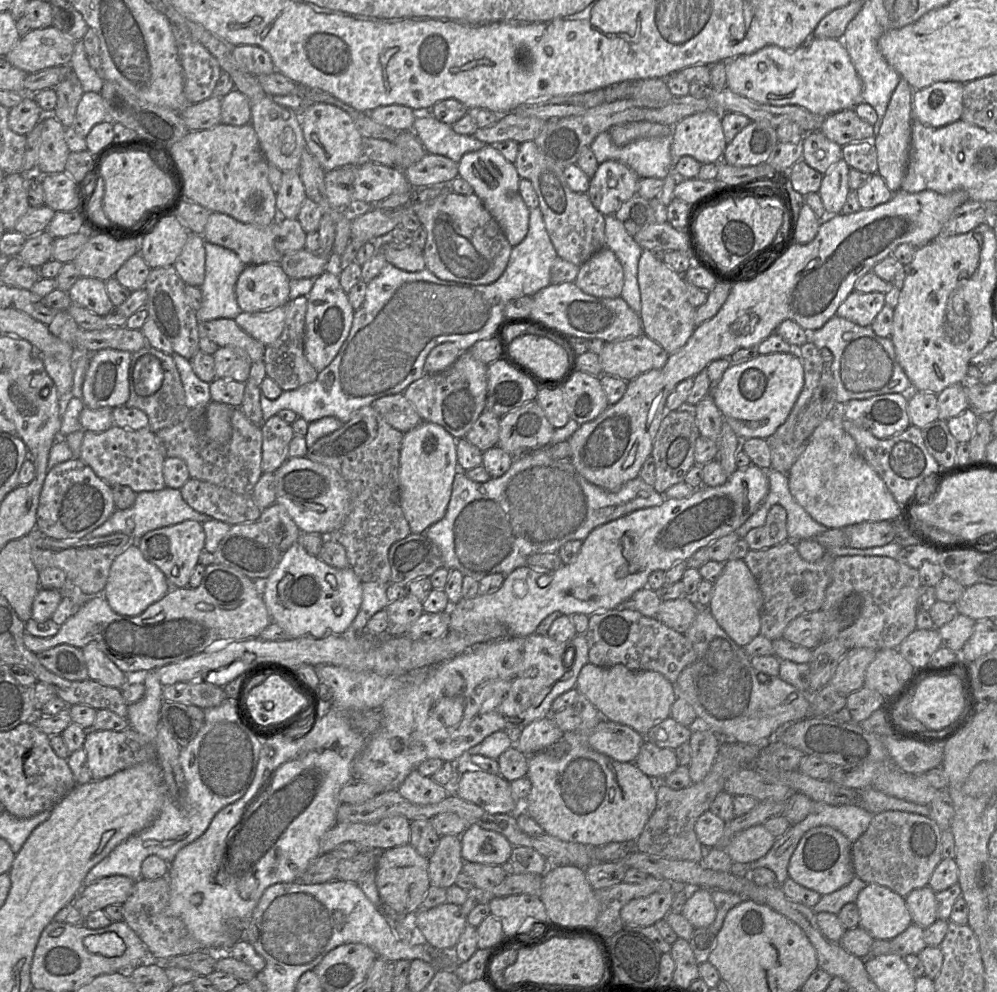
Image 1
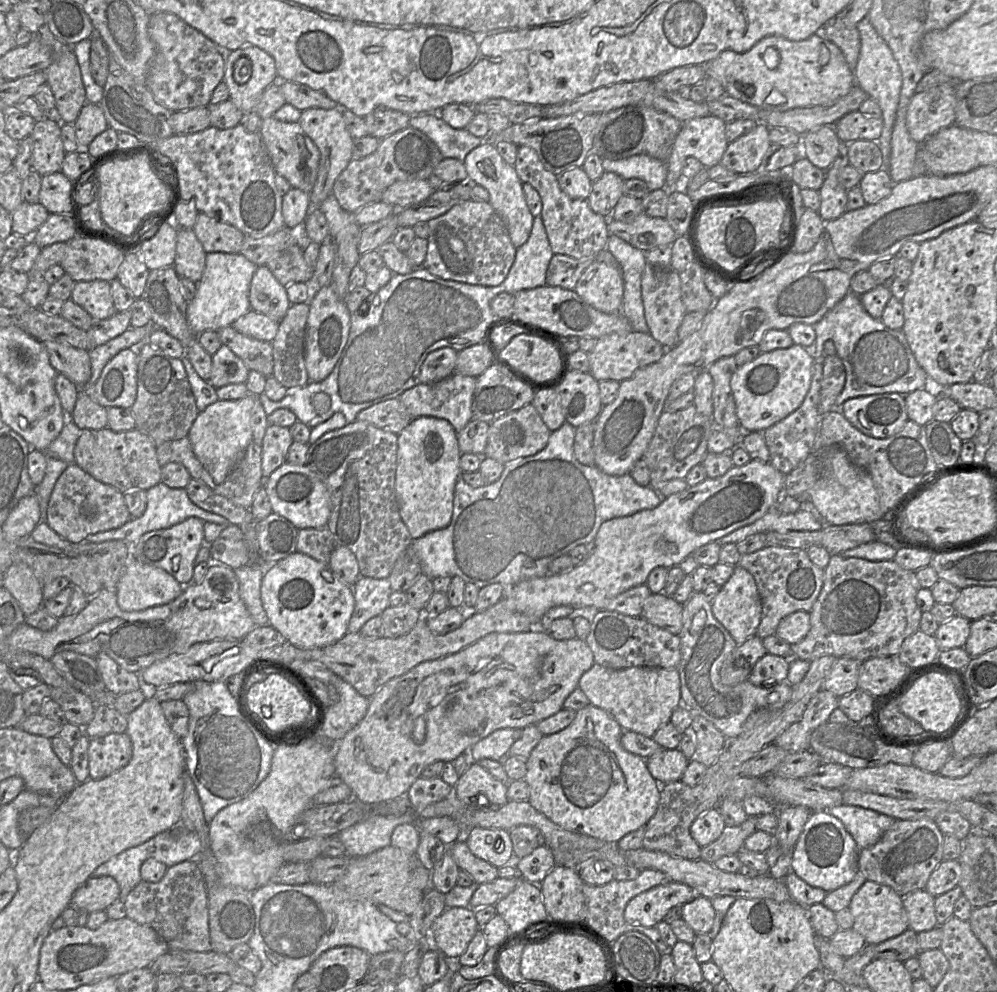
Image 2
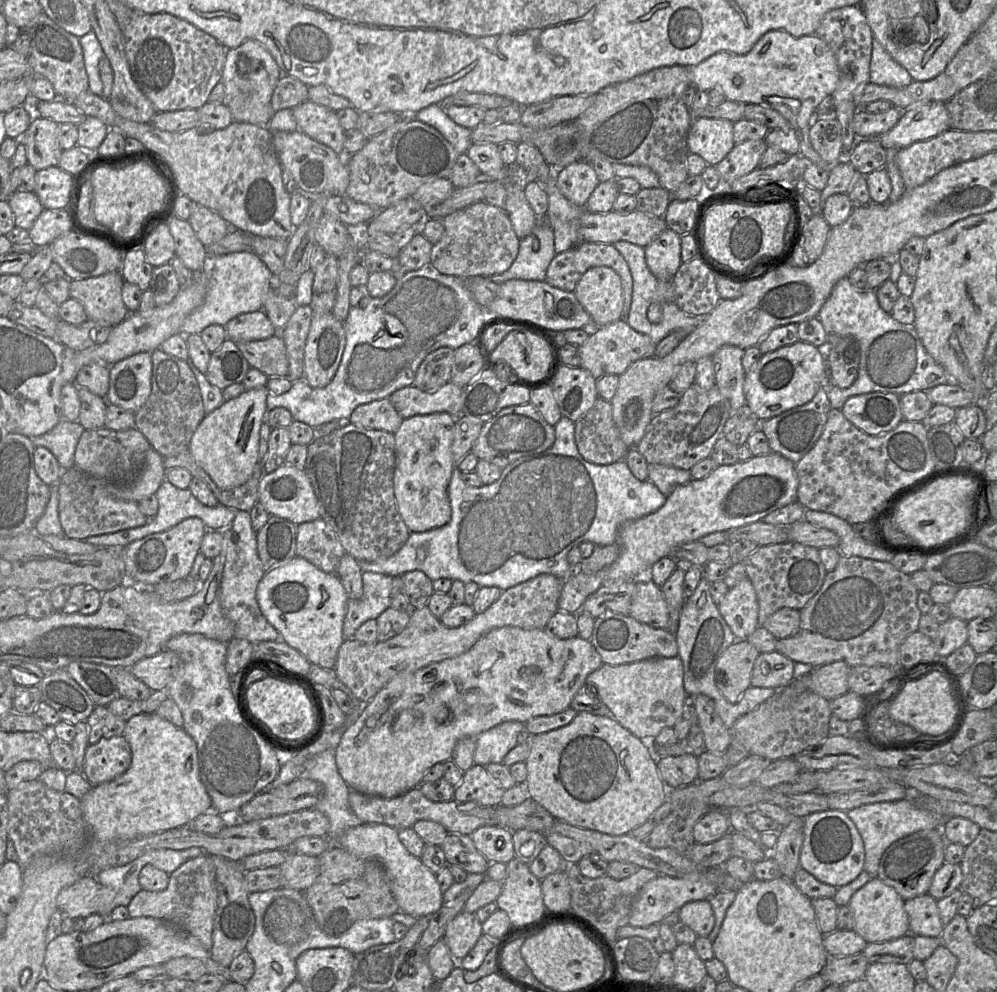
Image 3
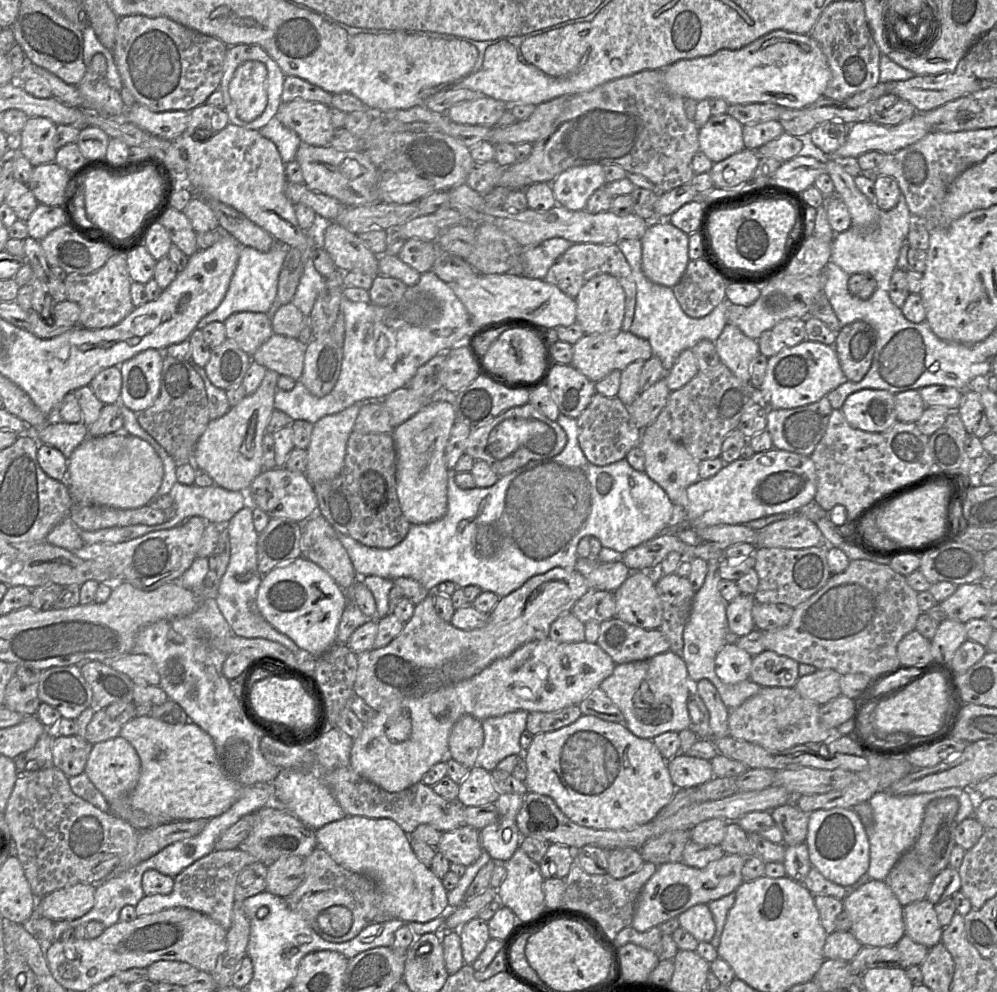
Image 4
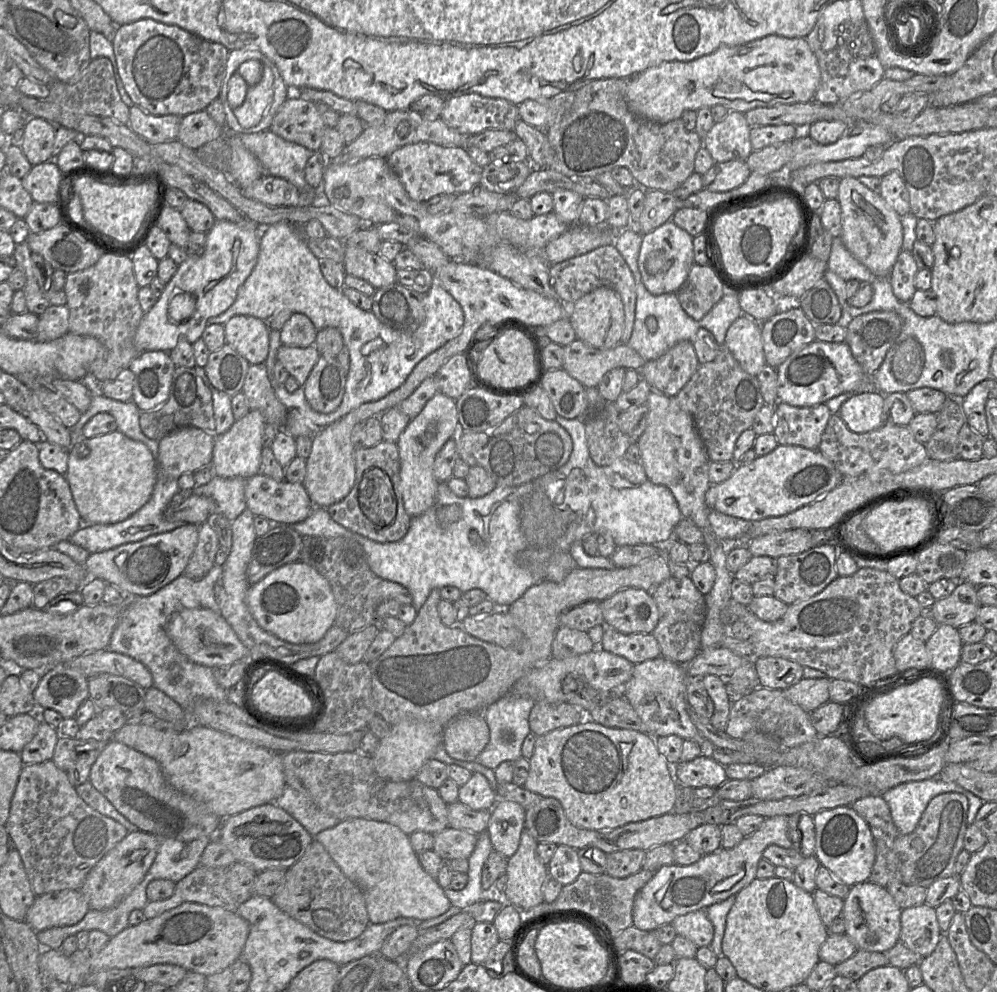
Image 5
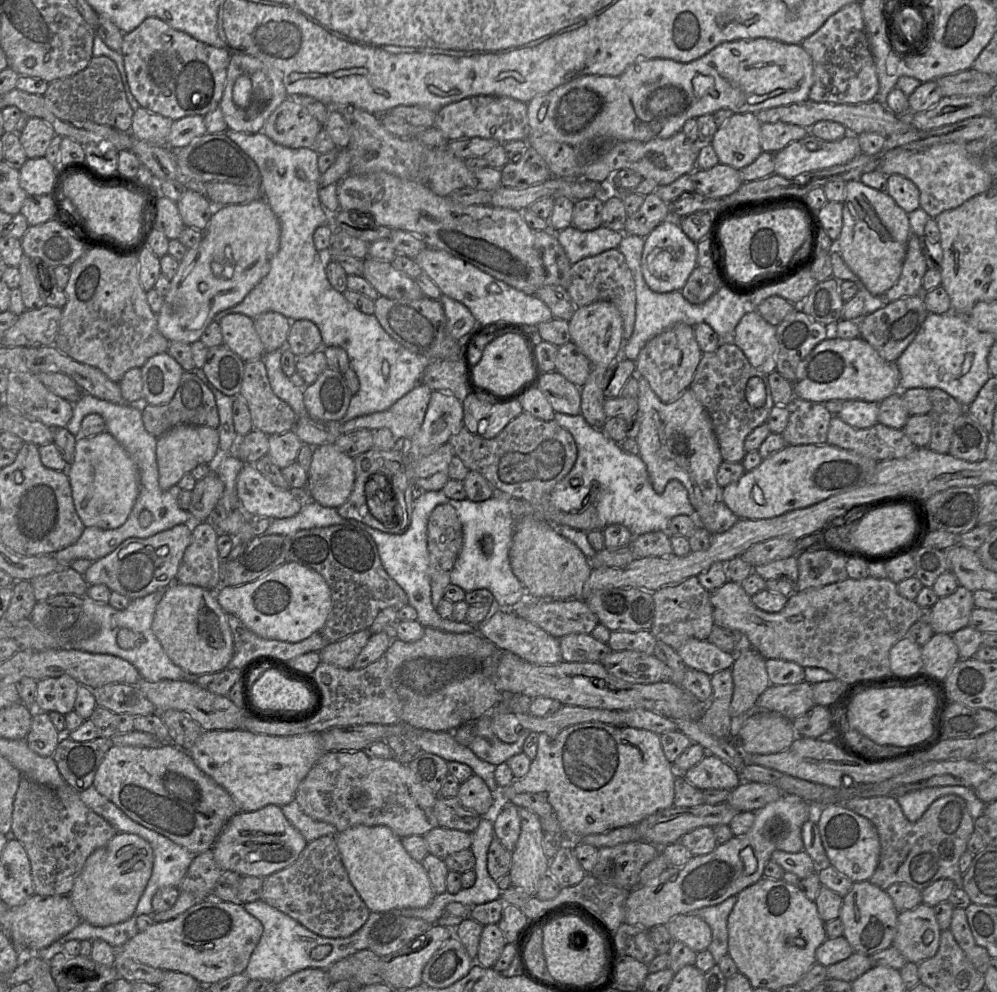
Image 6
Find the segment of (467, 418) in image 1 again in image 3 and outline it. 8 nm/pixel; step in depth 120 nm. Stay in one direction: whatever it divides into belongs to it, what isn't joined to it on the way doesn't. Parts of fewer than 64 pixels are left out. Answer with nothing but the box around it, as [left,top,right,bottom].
[389,381,463,419]

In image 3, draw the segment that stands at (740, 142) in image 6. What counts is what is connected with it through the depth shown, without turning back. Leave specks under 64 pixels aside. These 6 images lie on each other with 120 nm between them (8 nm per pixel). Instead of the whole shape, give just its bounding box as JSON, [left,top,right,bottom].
[687,118,735,165]

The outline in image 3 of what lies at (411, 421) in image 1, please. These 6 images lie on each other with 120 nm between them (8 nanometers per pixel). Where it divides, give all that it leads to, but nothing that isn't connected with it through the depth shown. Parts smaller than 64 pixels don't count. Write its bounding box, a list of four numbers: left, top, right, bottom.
[349,398,403,434]

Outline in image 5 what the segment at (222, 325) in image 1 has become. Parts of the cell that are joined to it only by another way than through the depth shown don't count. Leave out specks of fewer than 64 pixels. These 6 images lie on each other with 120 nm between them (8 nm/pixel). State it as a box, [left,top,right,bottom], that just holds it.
[277,345,320,386]

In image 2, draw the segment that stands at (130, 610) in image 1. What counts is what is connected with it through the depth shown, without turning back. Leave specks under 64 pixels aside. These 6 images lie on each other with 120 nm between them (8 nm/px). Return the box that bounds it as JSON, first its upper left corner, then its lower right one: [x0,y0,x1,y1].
[115,559,183,612]

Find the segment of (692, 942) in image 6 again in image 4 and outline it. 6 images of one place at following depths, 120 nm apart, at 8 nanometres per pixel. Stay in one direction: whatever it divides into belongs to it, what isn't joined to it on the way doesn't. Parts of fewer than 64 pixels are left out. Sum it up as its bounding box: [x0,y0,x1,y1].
[678,904,715,942]

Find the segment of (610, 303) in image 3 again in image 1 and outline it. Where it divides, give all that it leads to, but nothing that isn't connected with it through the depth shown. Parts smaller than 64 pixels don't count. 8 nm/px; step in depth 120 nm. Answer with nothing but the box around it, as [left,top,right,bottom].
[574,246,624,298]

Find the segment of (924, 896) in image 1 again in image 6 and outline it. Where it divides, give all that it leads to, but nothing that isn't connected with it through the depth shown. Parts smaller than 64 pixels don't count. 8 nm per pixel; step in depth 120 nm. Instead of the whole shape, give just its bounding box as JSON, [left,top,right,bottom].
[892,903,941,963]

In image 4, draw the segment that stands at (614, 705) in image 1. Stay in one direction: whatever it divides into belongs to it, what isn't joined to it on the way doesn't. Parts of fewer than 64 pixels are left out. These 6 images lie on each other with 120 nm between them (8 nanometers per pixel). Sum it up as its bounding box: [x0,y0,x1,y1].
[599,651,691,740]

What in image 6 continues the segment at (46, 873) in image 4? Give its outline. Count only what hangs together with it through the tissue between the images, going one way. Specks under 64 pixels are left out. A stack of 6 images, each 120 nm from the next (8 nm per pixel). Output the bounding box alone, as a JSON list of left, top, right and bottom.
[11,776,117,896]

